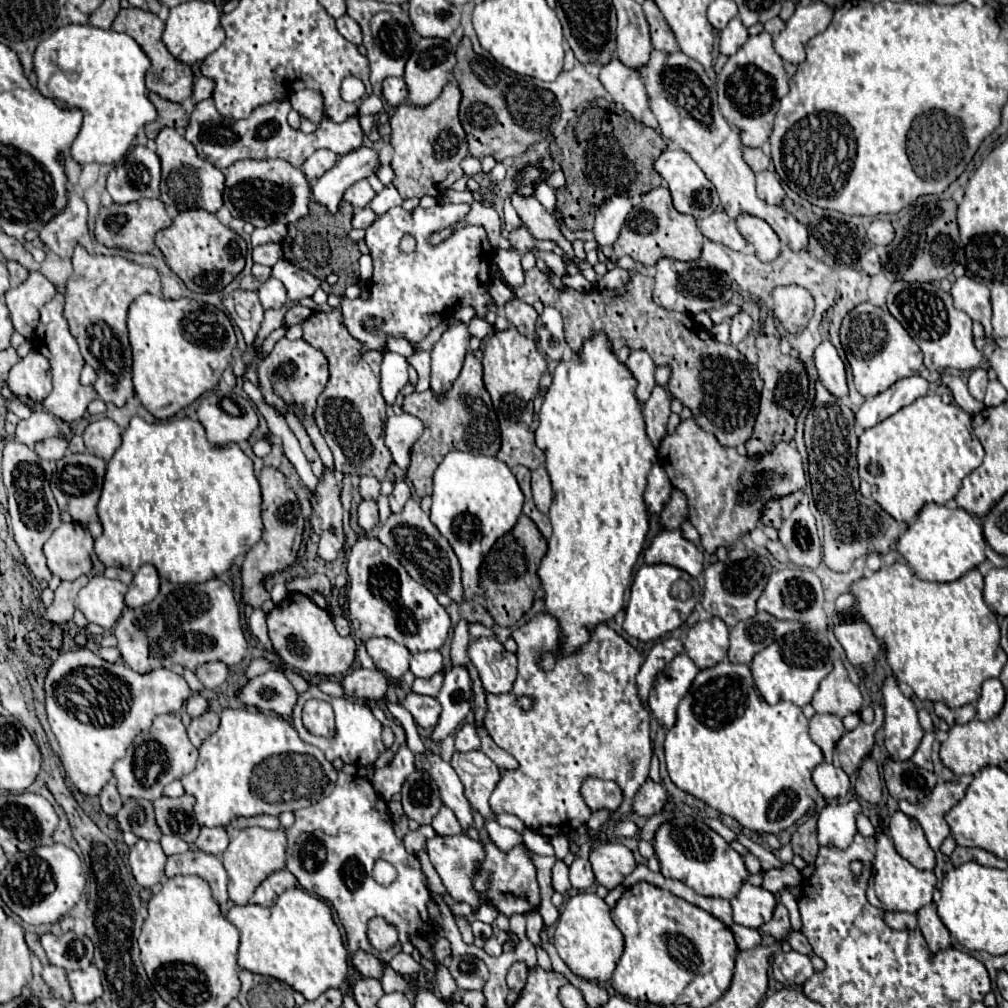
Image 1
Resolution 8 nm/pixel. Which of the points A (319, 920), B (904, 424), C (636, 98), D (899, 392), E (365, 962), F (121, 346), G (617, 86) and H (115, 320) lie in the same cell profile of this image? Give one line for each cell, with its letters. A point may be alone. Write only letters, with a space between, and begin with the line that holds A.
A
B
C G
D
E
F H

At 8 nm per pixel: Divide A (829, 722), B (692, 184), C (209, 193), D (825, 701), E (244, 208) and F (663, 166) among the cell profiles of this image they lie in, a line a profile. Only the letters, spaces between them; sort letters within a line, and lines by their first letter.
A
B F
C
D
E

